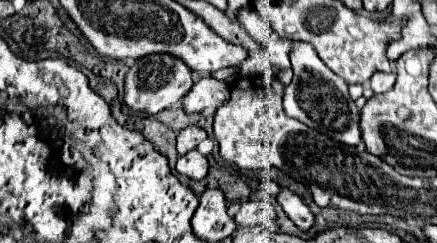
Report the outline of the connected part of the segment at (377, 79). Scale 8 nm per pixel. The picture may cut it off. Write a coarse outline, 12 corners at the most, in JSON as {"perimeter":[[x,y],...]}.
{"perimeter":[[377,72],[371,78],[375,94],[383,94],[393,88],[395,72]]}

